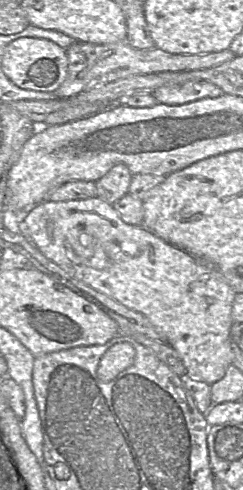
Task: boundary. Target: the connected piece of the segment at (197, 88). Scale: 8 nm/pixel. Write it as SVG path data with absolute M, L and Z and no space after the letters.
M190 81L180 86L164 86L152 93L157 102L167 105L181 105L203 98L217 98L223 94L220 87L205 81Z

